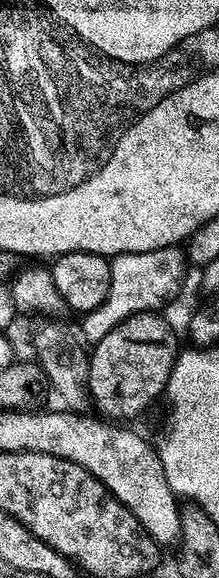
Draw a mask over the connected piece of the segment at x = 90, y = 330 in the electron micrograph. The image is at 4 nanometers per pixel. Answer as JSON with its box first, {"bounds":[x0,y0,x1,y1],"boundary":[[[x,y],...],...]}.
{"bounds":[83,246,186,345],"boundary":[[[179,246],[163,247],[146,253],[117,255],[111,260],[111,265],[110,293],[106,293],[106,301],[83,316],[84,335],[92,345],[106,337],[114,325],[126,321],[126,317],[143,311],[159,312],[164,299],[174,298],[184,283],[186,255]]]}

